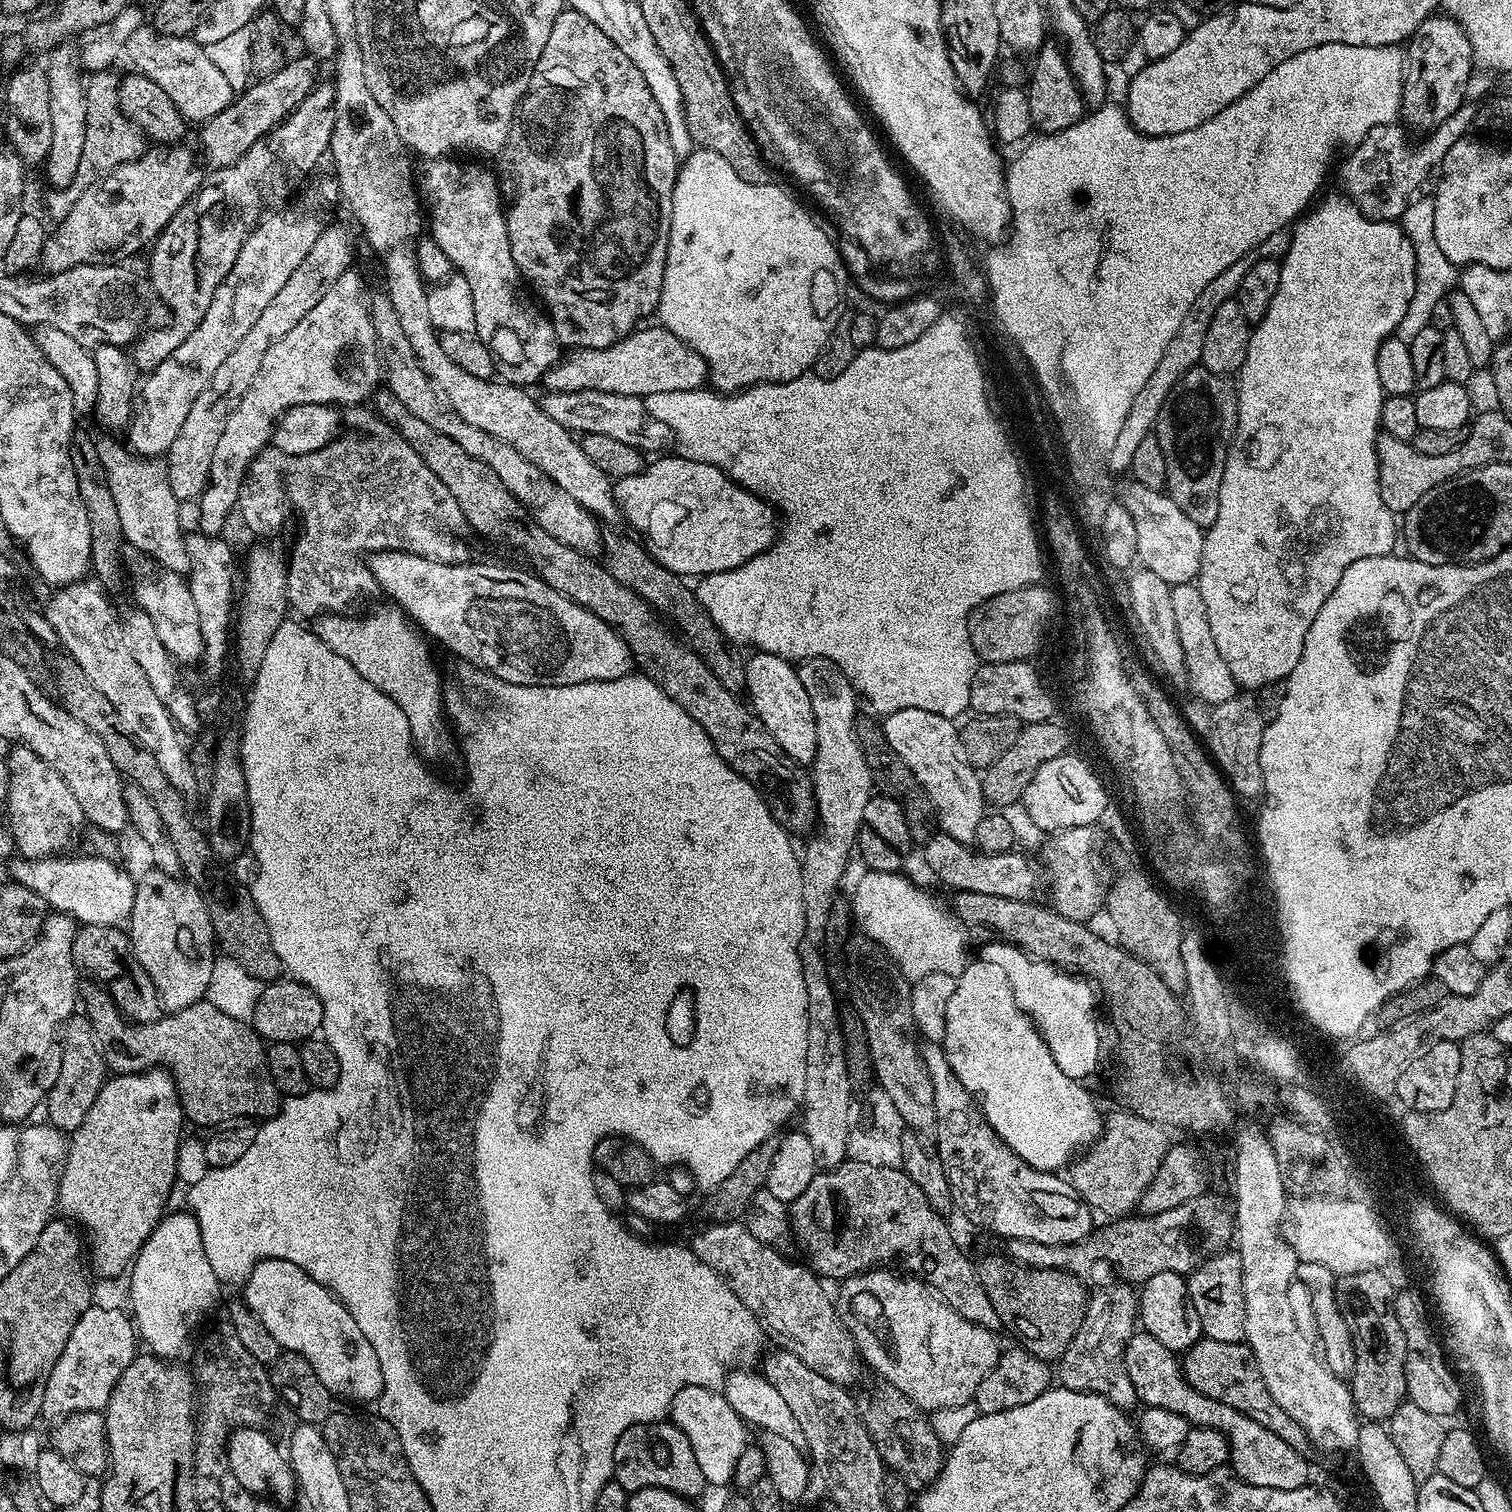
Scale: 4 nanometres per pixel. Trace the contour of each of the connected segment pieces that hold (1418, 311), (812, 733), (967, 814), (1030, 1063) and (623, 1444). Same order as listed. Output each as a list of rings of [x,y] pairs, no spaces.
[[[1426,194],[1421,200],[1418,199],[1413,199],[1409,203],[1402,217],[1403,232],[1412,243],[1412,250],[1416,255],[1416,285],[1414,294],[1408,299],[1406,314],[1402,314],[1402,320],[1398,322],[1394,335],[1399,340],[1407,341],[1412,340],[1414,334],[1418,334],[1418,330],[1429,327],[1433,323],[1432,315],[1435,314],[1436,307],[1439,304],[1441,307],[1442,301],[1447,297],[1458,276],[1457,265],[1445,258],[1434,238],[1434,218],[1429,212],[1432,207],[1432,196]]]
[[[756,652],[747,657],[744,669],[746,700],[762,726],[770,730],[774,742],[778,742],[794,762],[811,765],[818,750],[818,726],[814,726],[814,709],[810,707],[810,697],[802,686],[797,665],[769,652]]]
[[[917,708],[889,712],[882,720],[890,746],[910,766],[914,778],[930,798],[939,827],[950,838],[971,845],[978,834],[978,824],[986,815],[984,786],[977,769],[964,759],[961,729],[952,724],[955,723],[949,717]]]
[[[976,958],[963,969],[950,1006],[946,1006],[946,1038],[942,1047],[954,1074],[958,1074],[965,1090],[976,1097],[992,1129],[1030,1166],[1043,1172],[1056,1172],[1077,1155],[1079,1148],[1087,1149],[1100,1139],[1102,1116],[1100,1120],[1095,1098],[1084,1089],[1083,1083],[1062,1074],[1032,1017],[1015,1001],[1011,982],[1001,967]]]
[[[671,1422],[632,1424],[614,1446],[612,1480],[629,1494],[643,1488],[665,1488],[680,1496],[700,1498],[696,1496],[706,1491],[702,1466],[698,1466],[698,1458],[694,1458],[690,1438]]]

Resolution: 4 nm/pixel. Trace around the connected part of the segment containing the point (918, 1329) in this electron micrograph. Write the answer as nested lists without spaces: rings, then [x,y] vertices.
[[[869,1270],[848,1277],[839,1285],[840,1320],[854,1338],[861,1361],[867,1367],[869,1364],[881,1376],[884,1384],[895,1386],[917,1408],[935,1410],[969,1403],[979,1390],[979,1384],[999,1362],[1002,1346],[996,1341],[997,1333],[964,1318],[923,1279],[904,1276],[895,1276],[892,1270]]]

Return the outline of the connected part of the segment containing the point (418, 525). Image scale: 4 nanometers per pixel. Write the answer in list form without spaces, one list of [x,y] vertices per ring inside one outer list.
[[[358,406],[353,407],[347,413],[346,420],[353,424],[358,431],[364,432],[364,436],[360,436],[357,440],[337,439],[335,442],[323,448],[320,452],[308,454],[306,456],[291,456],[290,454],[282,454],[282,450],[278,450],[275,446],[269,446],[258,454],[258,458],[254,458],[254,462],[249,466],[248,473],[244,479],[244,485],[240,491],[240,503],[238,505],[238,516],[244,519],[244,524],[256,536],[272,536],[284,523],[288,520],[288,515],[292,511],[296,511],[298,515],[304,516],[304,548],[296,548],[292,552],[292,560],[288,564],[288,603],[296,606],[296,604],[317,604],[318,607],[324,608],[325,613],[336,614],[344,608],[352,600],[356,588],[372,588],[374,581],[367,567],[363,563],[360,564],[355,560],[355,556],[363,557],[365,554],[374,552],[408,552],[410,555],[418,555],[422,558],[430,558],[437,560],[443,564],[467,564],[468,548],[460,540],[452,537],[452,532],[456,532],[460,527],[465,527],[466,521],[462,510],[458,506],[458,502],[454,502],[454,494],[450,494],[450,490],[446,490],[446,486],[432,473],[430,466],[426,466],[426,462],[422,462],[420,455],[410,447],[403,438],[396,433],[395,430],[389,428],[383,420],[377,418],[371,411],[363,412]]]

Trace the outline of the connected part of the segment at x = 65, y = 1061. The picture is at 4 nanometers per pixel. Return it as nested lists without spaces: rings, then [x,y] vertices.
[[[73,1015],[64,1030],[62,1066],[58,1070],[58,1078],[54,1078],[54,1086],[46,1097],[47,1123],[64,1134],[75,1132],[82,1126],[82,1122],[86,1122],[86,1114],[90,1114],[90,1106],[94,1106],[94,1098],[98,1098],[105,1079],[106,1065],[98,1034],[87,1015]]]

